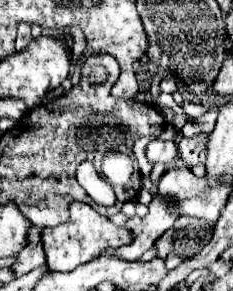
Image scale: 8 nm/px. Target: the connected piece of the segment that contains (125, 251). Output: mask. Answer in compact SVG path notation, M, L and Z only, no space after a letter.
M155 196L149 204L149 214L133 230L133 244L121 246L121 248L107 248L101 254L103 256L115 256L121 260L139 260L141 254L147 252L153 246L153 242L165 230L169 230L173 226L175 220L177 220L177 216L167 212L167 208L163 208L163 200L159 200L159 196Z

